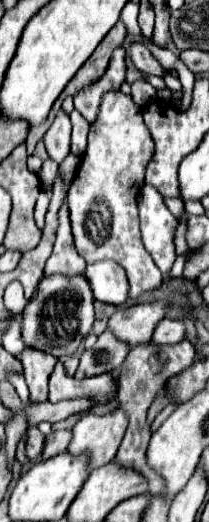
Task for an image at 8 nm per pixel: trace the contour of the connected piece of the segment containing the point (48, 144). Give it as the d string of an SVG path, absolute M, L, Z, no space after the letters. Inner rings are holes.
M61 108L55 116L55 122L45 134L45 148L51 160L61 162L69 154L69 136L71 136L71 122L67 112Z

